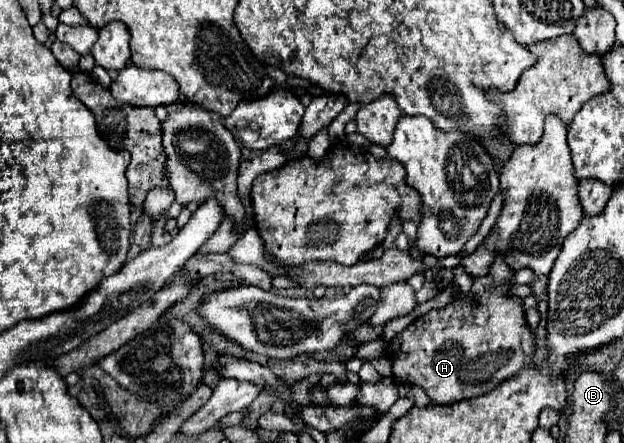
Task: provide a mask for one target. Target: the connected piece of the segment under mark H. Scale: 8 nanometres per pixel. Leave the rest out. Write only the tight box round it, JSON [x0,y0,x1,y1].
[390,255,534,405]

